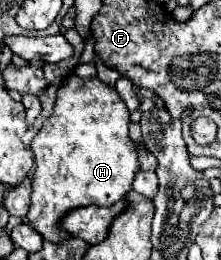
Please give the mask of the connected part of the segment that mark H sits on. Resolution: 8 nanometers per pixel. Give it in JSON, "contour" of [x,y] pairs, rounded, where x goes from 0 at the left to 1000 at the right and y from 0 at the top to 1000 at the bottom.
{"contour":[[[357,288],[267,335],[240,435],[140,542],[158,673],[122,850],[195,919],[231,935],[321,919],[330,904],[276,873],[312,812],[394,788],[520,788],[593,735],[629,619],[575,488],[584,419],[520,335],[475,327],[439,296],[367,304]]]}

